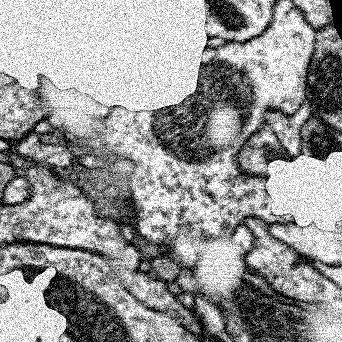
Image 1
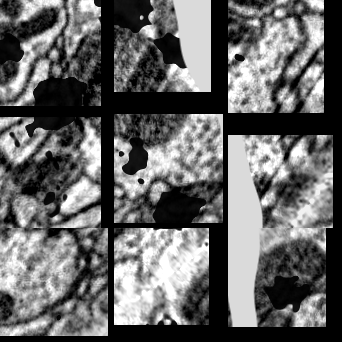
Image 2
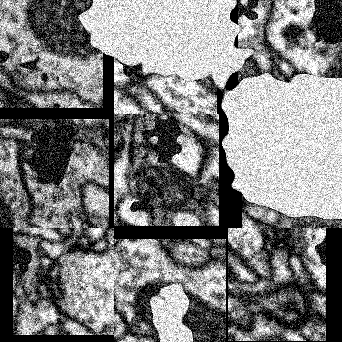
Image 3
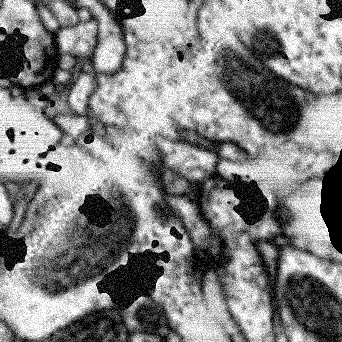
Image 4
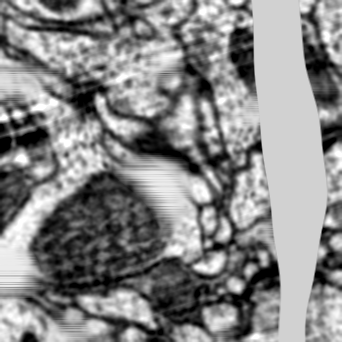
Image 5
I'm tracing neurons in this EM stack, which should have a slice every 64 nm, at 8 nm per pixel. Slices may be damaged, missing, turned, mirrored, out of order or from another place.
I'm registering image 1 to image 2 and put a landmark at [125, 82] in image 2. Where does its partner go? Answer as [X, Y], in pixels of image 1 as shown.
[196, 123]

